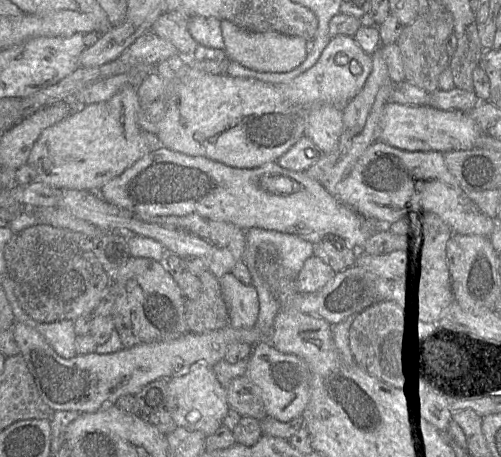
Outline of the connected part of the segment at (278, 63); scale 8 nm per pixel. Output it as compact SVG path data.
M221 20L225 53L231 62L259 72L289 72L301 65L307 57L306 40L278 32L251 32L228 20Z

